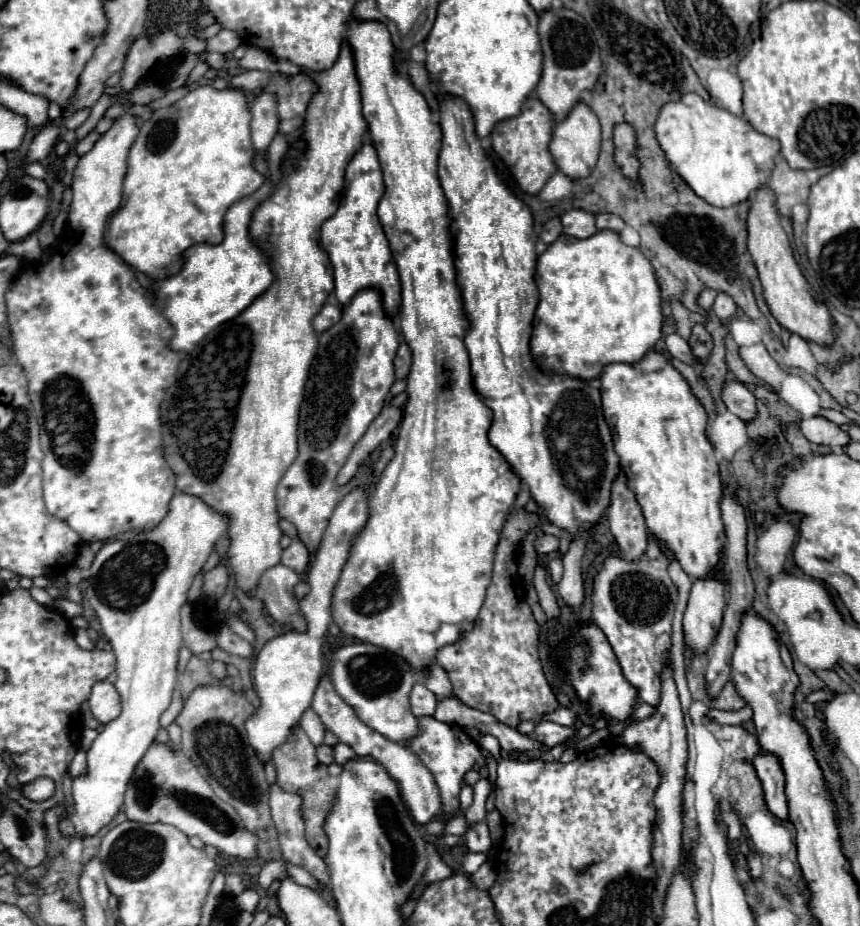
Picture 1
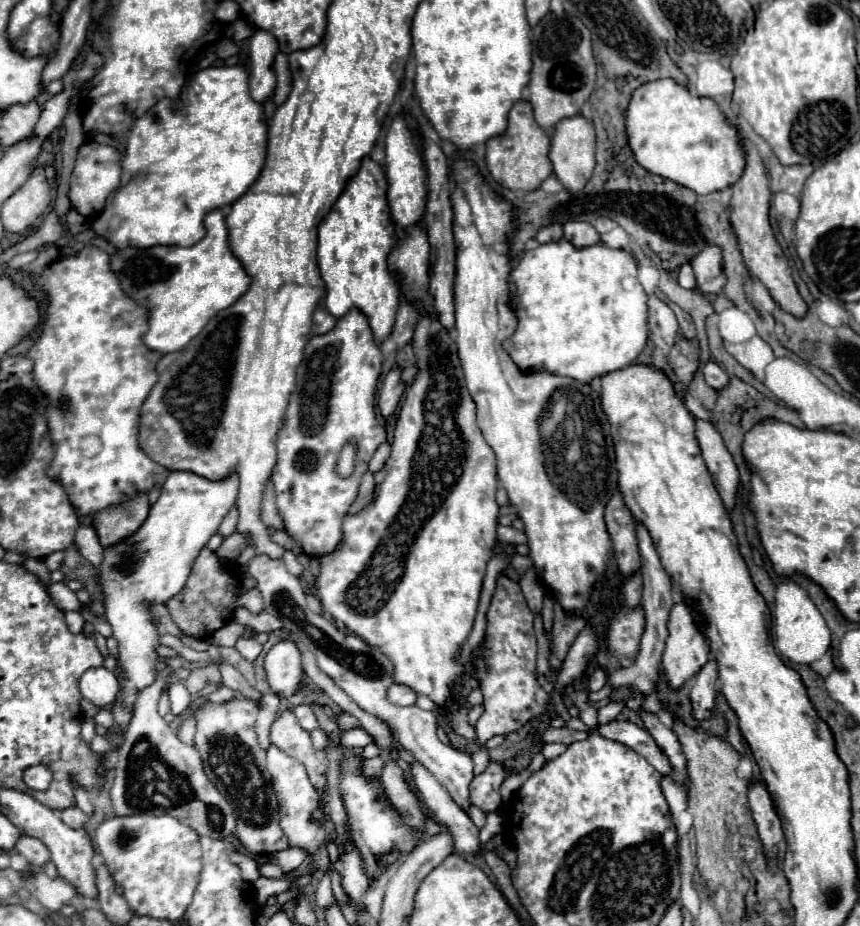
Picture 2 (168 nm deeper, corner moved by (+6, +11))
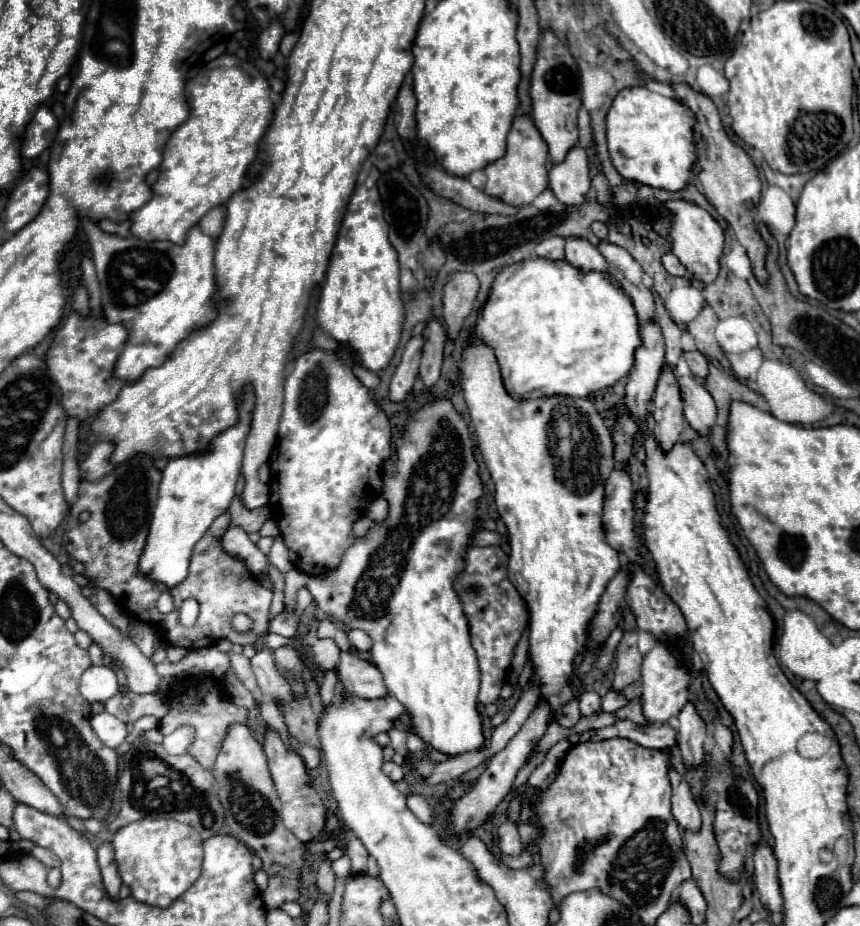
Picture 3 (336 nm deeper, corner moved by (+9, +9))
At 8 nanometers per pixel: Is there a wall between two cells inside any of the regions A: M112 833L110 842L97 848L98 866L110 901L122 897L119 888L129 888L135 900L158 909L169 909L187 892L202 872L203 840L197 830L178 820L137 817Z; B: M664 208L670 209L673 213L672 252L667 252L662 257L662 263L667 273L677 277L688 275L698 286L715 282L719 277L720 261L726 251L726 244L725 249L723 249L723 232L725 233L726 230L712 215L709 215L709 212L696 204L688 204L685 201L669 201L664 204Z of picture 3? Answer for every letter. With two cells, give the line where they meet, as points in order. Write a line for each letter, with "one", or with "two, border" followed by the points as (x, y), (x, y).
A: two, border (110, 842), (113, 860), (117, 866), (118, 876), (123, 887)
B: two, border (672, 252), (680, 263), (688, 274)

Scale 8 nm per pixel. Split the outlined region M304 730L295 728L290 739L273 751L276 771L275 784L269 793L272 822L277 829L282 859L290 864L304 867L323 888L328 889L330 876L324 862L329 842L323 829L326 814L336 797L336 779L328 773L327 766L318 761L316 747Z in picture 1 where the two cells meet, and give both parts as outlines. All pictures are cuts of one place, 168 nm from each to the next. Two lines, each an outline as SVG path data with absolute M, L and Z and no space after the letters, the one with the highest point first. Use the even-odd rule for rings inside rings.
M300 726L295 728L290 739L273 751L271 761L276 771L275 785L302 798L301 812L305 823L306 842L310 844L310 847L312 847L318 857L325 858L329 842L323 826L326 814L332 808L334 798L336 797L337 781L328 774L327 766L318 761L316 755L317 748L308 739L306 734Z
M272 785L269 793L269 807L271 809L272 822L277 829L279 846L282 853L282 859L290 864L304 867L314 877L315 881L323 888L328 889L330 876L327 872L327 865L324 858L318 857L310 844L305 839L305 823L302 818L302 798L295 793L289 793L278 785Z

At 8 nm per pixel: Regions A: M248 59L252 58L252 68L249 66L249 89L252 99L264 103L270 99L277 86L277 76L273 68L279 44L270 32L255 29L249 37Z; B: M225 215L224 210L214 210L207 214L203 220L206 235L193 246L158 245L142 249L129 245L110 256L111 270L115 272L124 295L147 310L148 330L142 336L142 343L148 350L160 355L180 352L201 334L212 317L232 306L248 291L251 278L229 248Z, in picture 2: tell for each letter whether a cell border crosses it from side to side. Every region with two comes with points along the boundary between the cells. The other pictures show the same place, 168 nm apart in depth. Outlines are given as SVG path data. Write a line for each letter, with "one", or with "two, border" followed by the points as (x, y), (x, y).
A: one
B: one

